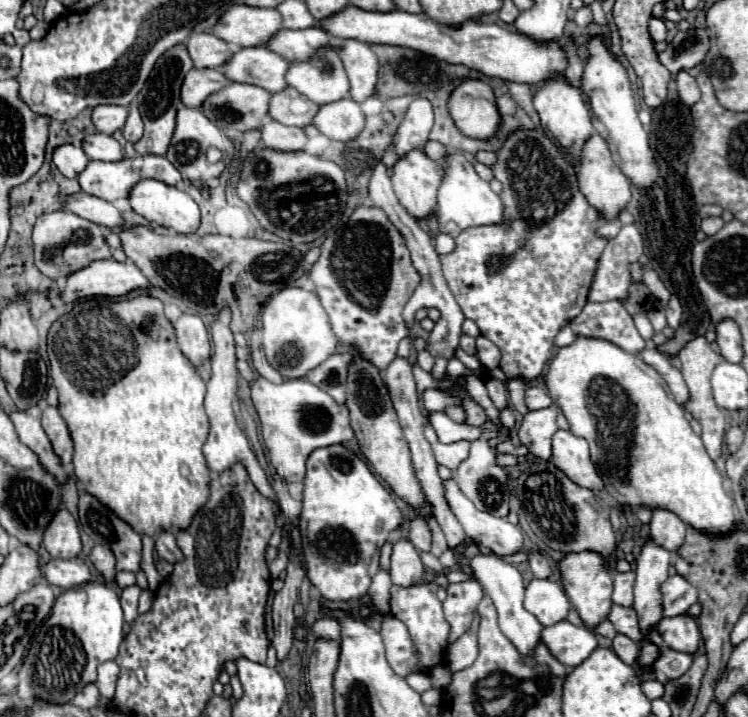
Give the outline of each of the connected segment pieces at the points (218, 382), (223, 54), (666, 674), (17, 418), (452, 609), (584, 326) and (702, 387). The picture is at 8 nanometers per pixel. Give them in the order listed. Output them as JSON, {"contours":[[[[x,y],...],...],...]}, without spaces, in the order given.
{"contours":[[[[223,310],[223,312],[219,312],[219,316],[213,320],[213,344],[215,344],[215,352],[213,352],[213,358],[211,358],[213,376],[211,376],[211,380],[207,382],[207,396],[205,396],[205,408],[207,408],[207,414],[209,414],[209,422],[211,422],[211,432],[209,432],[209,436],[207,436],[207,442],[205,442],[205,446],[203,446],[203,454],[205,454],[205,458],[207,458],[207,464],[209,464],[209,468],[211,468],[213,472],[223,472],[223,470],[227,470],[229,466],[233,466],[233,464],[237,464],[237,462],[239,462],[239,464],[243,464],[243,466],[247,468],[247,472],[249,472],[249,478],[251,478],[251,482],[257,486],[257,490],[259,490],[263,496],[271,498],[271,500],[276,503],[279,514],[276,517],[275,534],[271,536],[271,542],[269,542],[269,544],[271,544],[273,548],[277,548],[277,546],[279,546],[281,543],[281,532],[283,532],[283,514],[281,514],[277,496],[275,496],[275,492],[273,492],[273,488],[271,488],[271,484],[269,484],[269,480],[267,480],[265,472],[261,470],[261,466],[259,466],[259,462],[257,462],[257,458],[255,458],[255,454],[253,454],[253,450],[251,450],[251,446],[249,446],[249,440],[245,438],[243,430],[239,428],[239,424],[237,424],[237,420],[235,420],[235,412],[233,412],[233,398],[235,398],[235,394],[237,394],[237,368],[235,368],[235,362],[237,362],[237,358],[235,358],[233,332],[229,330],[229,320],[231,320],[231,314],[229,314],[229,310]]],[[[193,34],[185,42],[195,68],[219,68],[231,58],[231,48],[215,34]]],[[[657,632],[649,634],[647,636],[649,640],[653,640],[659,650],[661,650],[661,658],[653,664],[653,672],[655,672],[655,678],[661,682],[661,684],[667,684],[669,680],[675,680],[679,676],[683,676],[689,666],[693,664],[693,656],[691,654],[685,654],[685,652],[675,652],[671,648],[665,646],[665,642],[661,640],[661,636]]],[[[37,404],[37,406],[31,406],[29,410],[13,410],[13,414],[9,414],[9,418],[15,424],[19,440],[25,446],[29,446],[39,456],[41,464],[59,480],[59,484],[63,484],[67,480],[67,474],[65,474],[59,458],[55,456],[45,430],[41,428],[41,406]]],[[[477,580],[447,586],[447,598],[443,600],[443,614],[451,628],[449,644],[469,630],[481,598],[483,598],[483,590]]],[[[617,300],[601,304],[587,302],[569,326],[577,338],[605,338],[631,354],[645,348],[645,340],[639,336],[633,318]]],[[[697,336],[693,340],[689,340],[681,350],[679,350],[679,360],[683,364],[681,368],[681,374],[687,382],[687,388],[689,388],[689,402],[685,404],[687,412],[691,412],[691,416],[701,422],[703,426],[703,444],[709,452],[709,456],[715,460],[721,456],[721,442],[723,442],[723,434],[725,434],[725,412],[713,402],[713,396],[711,396],[711,384],[709,384],[709,378],[711,378],[711,372],[715,370],[717,362],[721,362],[723,358],[719,354],[715,354],[707,342],[705,336]]]]}

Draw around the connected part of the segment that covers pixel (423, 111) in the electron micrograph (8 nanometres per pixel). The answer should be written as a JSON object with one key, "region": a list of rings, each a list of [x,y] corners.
{"region":[[[425,98],[415,100],[409,106],[405,120],[399,126],[397,136],[395,136],[397,158],[401,158],[401,154],[407,154],[409,150],[425,150],[431,126],[433,126],[431,102],[425,100]]]}

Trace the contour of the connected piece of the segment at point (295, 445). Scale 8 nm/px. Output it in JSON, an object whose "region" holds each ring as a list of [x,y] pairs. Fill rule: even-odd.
{"region":[[[257,378],[251,386],[251,400],[261,420],[261,436],[269,460],[287,482],[301,482],[305,478],[305,462],[315,448],[343,444],[353,438],[347,406],[337,404],[327,392],[305,380],[273,384],[265,378]]]}

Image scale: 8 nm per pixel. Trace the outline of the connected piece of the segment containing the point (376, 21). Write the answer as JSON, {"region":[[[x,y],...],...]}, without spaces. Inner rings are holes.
{"region":[[[347,6],[339,14],[323,20],[321,26],[339,40],[353,38],[365,44],[405,46],[405,48],[441,58],[449,64],[463,64],[485,76],[501,78],[507,82],[541,84],[561,76],[569,66],[567,48],[559,40],[537,42],[525,34],[501,28],[495,22],[465,22],[459,28],[451,28],[451,26],[433,22],[425,12],[421,14],[409,14],[403,10],[365,12],[361,8]]]}

